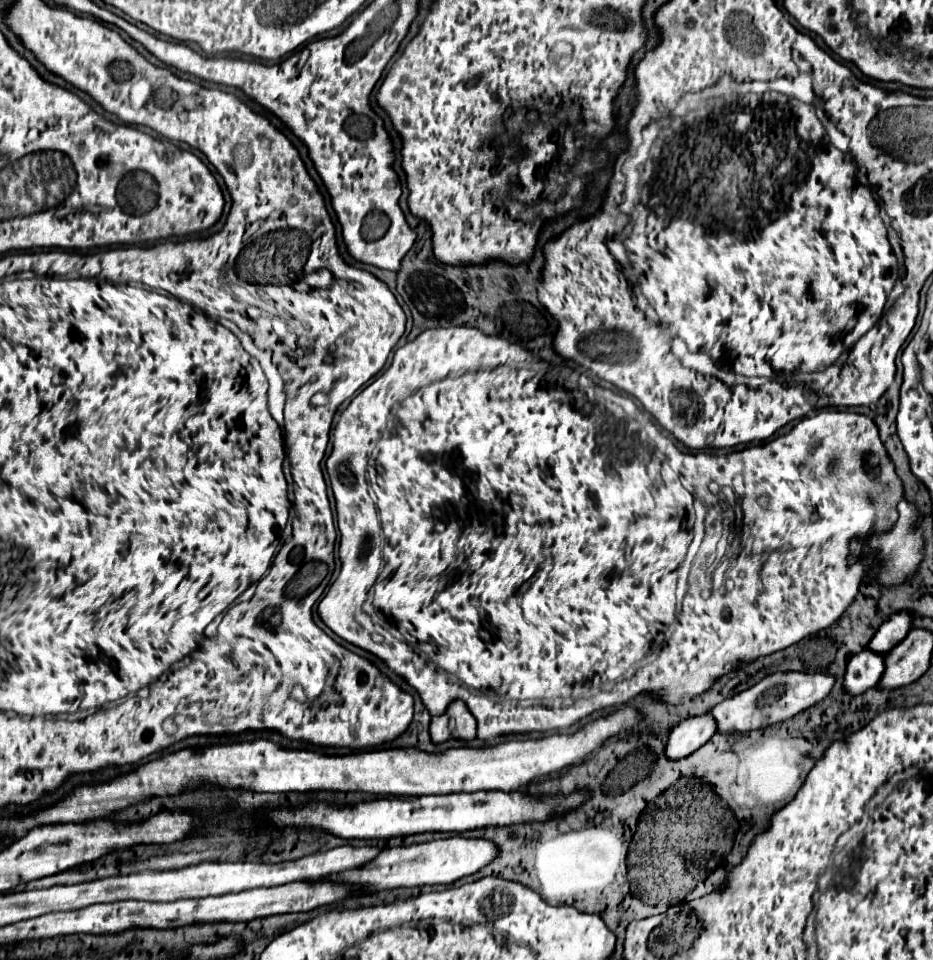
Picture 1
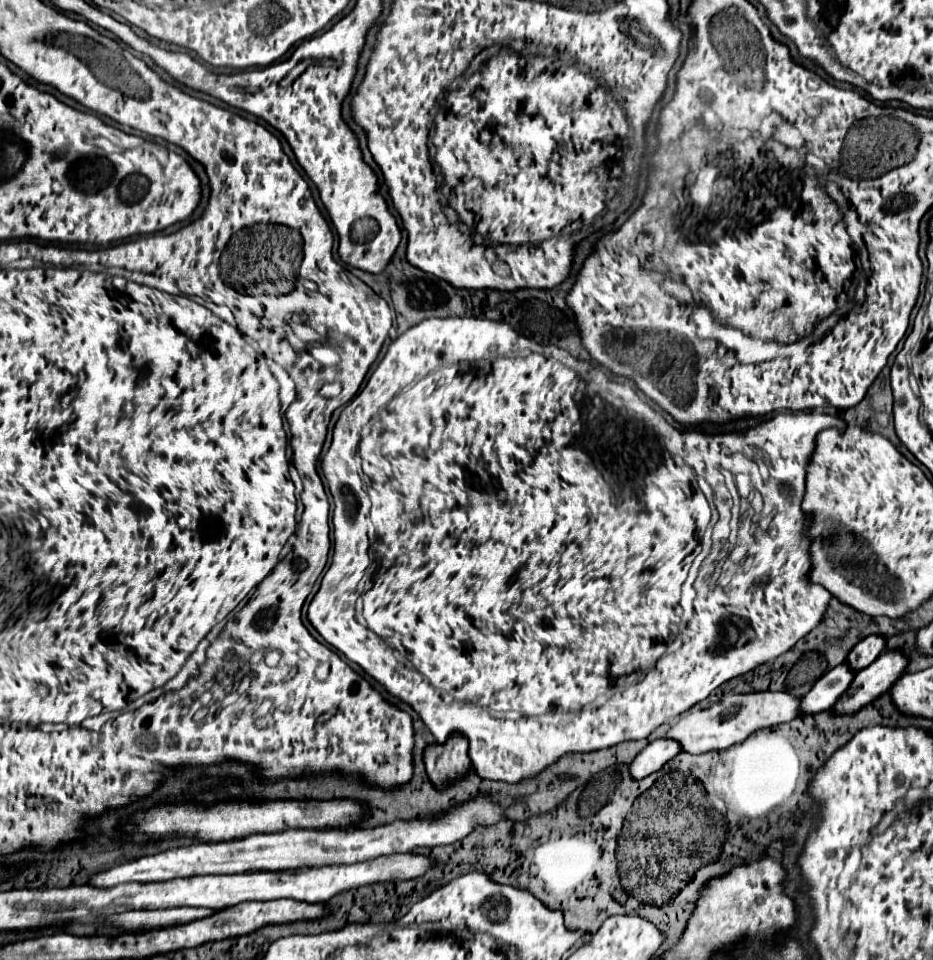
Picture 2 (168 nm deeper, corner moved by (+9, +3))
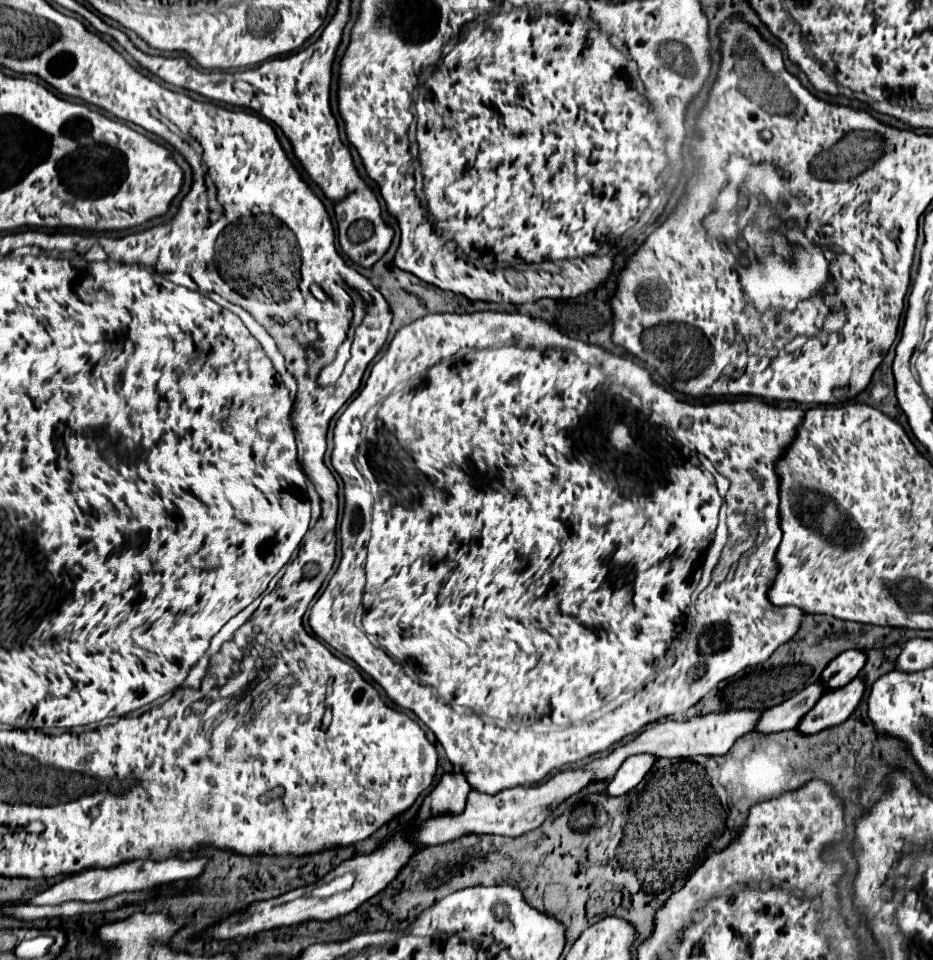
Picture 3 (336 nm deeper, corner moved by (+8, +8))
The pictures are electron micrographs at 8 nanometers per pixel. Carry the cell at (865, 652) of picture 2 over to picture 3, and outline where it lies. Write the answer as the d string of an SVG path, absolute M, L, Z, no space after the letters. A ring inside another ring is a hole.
M847 650L839 654L839 658L831 660L831 664L823 670L821 680L827 684L829 690L845 686L863 670L865 662L867 662L865 650Z

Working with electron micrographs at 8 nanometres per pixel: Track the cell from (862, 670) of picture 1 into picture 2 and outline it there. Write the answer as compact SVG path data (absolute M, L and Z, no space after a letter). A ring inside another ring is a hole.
M846 663L824 673L812 685L812 689L806 695L802 695L802 709L798 711L798 717L822 713L822 711L828 711L830 707L834 707L834 703L840 699L840 695L850 687L852 679L854 679L854 673L848 669Z

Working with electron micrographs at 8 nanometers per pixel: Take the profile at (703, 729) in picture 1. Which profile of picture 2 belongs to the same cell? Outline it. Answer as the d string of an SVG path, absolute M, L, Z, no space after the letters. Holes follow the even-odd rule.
M656 739L648 743L636 759L630 763L630 775L640 781L652 773L656 773L660 767L664 767L672 757L678 755L680 745L672 739Z

